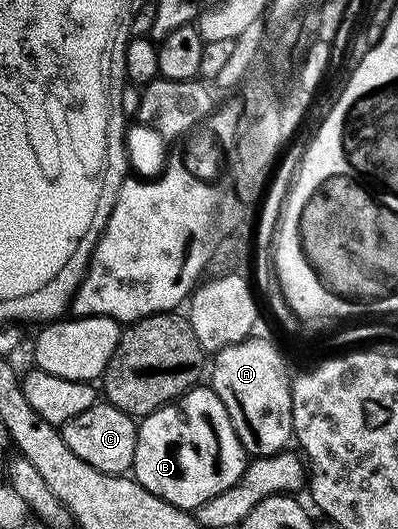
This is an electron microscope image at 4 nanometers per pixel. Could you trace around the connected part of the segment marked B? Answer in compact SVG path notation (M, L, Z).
M193 387L175 403L169 403L156 409L139 422L136 430L136 450L132 460L131 472L134 480L146 491L162 498L179 509L194 511L202 503L214 499L222 491L235 485L246 468L246 454L234 427L230 415L211 387Z

